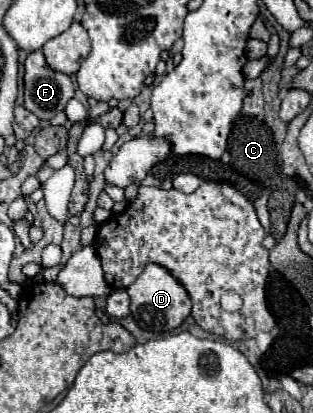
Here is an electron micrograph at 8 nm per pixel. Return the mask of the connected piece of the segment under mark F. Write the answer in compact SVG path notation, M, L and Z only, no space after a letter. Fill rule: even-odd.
M35 50L25 60L25 108L39 120L51 120L63 112L73 98L75 88L67 74L47 66L41 50Z

